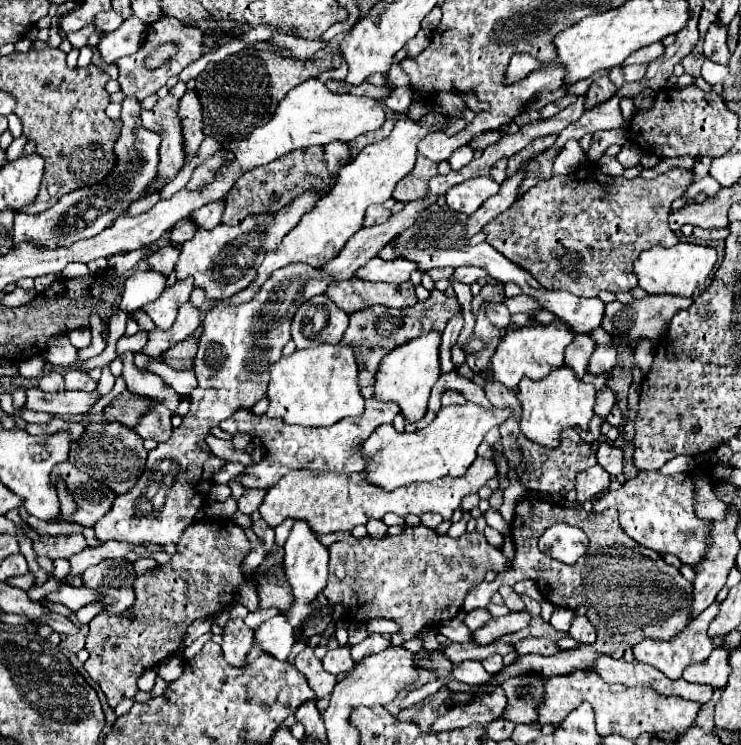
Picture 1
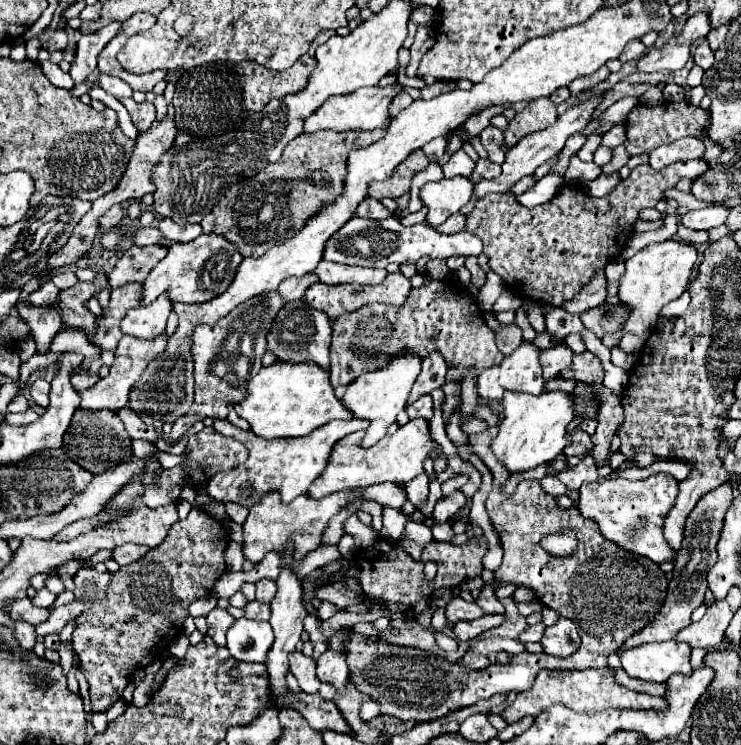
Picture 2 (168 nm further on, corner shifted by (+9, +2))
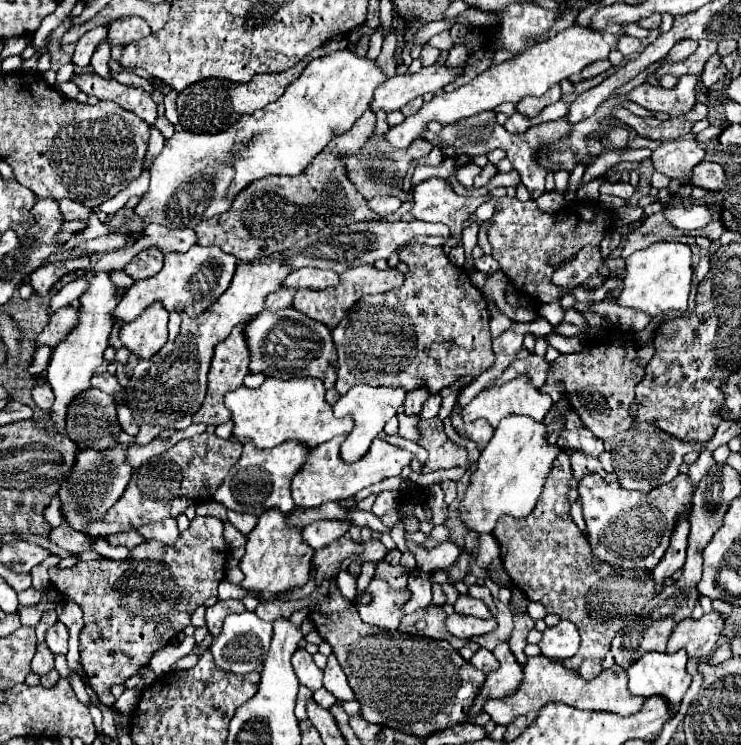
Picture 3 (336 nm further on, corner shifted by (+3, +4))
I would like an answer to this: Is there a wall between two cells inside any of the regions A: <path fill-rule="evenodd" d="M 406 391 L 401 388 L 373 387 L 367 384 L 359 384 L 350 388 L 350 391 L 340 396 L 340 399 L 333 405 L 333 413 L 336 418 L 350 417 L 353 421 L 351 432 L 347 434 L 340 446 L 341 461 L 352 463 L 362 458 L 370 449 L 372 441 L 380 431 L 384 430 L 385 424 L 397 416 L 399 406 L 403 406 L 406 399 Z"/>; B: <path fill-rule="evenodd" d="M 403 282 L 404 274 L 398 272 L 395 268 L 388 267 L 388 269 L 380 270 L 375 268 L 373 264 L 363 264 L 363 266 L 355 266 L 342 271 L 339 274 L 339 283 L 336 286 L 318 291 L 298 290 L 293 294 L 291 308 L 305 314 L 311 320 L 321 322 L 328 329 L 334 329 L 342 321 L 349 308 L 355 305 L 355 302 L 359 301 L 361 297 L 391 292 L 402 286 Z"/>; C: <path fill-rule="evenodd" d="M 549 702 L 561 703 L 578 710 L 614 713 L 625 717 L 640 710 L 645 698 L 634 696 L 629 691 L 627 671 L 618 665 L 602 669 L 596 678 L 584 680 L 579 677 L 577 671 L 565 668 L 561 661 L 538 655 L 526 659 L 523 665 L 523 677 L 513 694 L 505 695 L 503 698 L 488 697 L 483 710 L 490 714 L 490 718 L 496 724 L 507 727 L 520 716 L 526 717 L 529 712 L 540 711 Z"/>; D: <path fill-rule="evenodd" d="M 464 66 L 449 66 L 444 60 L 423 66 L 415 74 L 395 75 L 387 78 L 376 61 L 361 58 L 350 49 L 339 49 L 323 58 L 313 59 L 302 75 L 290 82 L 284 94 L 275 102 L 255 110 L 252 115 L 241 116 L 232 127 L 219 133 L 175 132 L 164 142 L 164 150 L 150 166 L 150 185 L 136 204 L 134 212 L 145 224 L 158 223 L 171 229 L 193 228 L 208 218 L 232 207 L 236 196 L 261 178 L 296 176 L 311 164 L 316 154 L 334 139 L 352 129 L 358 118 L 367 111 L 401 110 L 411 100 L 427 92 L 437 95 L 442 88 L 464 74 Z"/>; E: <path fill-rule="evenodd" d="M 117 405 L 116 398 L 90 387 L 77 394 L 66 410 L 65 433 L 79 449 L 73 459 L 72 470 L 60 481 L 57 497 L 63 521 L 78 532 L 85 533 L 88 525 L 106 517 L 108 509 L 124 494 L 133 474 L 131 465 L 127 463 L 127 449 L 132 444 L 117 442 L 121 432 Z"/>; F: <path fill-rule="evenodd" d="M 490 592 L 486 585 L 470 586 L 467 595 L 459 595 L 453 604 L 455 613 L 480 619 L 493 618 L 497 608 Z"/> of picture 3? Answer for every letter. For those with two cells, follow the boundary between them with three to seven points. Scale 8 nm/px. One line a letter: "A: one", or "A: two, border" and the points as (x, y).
A: one
B: one
C: one
D: two, border (387, 78), (373, 91), (370, 104), (371, 110)
E: two, border (117, 444), (104, 449), (97, 449), (94, 446), (85, 446), (79, 449)
F: two, border (467, 595), (469, 594), (479, 599), (493, 614)

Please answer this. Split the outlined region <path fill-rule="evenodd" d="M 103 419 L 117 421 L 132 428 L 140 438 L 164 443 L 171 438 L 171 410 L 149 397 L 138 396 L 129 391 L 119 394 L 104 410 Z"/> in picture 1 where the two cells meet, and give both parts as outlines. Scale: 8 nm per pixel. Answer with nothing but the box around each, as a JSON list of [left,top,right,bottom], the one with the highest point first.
[[103,391,158,429],[134,403,174,443]]

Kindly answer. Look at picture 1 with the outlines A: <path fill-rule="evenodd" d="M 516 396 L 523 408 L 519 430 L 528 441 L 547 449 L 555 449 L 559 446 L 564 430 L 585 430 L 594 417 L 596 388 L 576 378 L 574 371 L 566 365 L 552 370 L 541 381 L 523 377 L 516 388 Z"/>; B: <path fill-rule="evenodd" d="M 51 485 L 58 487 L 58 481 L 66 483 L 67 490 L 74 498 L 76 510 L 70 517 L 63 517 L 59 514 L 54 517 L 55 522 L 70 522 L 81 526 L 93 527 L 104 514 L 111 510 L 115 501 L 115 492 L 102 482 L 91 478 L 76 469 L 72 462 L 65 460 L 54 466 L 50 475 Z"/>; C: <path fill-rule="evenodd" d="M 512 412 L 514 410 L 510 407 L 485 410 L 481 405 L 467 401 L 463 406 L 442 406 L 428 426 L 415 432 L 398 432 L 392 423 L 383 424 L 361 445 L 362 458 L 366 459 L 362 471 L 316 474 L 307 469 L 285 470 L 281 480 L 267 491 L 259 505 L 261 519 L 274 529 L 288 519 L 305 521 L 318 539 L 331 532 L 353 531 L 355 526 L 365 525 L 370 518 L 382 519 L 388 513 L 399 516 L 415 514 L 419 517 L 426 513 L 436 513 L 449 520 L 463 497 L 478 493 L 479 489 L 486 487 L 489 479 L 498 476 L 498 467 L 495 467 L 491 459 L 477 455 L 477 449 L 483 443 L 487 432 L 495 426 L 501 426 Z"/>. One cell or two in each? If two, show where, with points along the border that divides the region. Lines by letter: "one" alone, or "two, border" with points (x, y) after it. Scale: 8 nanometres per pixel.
A: one
B: one
C: two, border (478, 455), (462, 475), (412, 482), (392, 490), (372, 485), (362, 471)

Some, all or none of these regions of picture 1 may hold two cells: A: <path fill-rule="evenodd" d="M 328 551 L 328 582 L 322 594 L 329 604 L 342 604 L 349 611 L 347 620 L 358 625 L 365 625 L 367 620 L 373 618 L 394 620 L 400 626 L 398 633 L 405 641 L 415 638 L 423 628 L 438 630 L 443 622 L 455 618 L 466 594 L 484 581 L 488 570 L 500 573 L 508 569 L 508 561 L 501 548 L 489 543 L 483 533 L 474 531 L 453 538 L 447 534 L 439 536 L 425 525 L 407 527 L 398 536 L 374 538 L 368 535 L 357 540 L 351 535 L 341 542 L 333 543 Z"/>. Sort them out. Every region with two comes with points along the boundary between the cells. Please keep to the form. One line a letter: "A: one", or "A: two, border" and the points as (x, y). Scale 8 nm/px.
A: one

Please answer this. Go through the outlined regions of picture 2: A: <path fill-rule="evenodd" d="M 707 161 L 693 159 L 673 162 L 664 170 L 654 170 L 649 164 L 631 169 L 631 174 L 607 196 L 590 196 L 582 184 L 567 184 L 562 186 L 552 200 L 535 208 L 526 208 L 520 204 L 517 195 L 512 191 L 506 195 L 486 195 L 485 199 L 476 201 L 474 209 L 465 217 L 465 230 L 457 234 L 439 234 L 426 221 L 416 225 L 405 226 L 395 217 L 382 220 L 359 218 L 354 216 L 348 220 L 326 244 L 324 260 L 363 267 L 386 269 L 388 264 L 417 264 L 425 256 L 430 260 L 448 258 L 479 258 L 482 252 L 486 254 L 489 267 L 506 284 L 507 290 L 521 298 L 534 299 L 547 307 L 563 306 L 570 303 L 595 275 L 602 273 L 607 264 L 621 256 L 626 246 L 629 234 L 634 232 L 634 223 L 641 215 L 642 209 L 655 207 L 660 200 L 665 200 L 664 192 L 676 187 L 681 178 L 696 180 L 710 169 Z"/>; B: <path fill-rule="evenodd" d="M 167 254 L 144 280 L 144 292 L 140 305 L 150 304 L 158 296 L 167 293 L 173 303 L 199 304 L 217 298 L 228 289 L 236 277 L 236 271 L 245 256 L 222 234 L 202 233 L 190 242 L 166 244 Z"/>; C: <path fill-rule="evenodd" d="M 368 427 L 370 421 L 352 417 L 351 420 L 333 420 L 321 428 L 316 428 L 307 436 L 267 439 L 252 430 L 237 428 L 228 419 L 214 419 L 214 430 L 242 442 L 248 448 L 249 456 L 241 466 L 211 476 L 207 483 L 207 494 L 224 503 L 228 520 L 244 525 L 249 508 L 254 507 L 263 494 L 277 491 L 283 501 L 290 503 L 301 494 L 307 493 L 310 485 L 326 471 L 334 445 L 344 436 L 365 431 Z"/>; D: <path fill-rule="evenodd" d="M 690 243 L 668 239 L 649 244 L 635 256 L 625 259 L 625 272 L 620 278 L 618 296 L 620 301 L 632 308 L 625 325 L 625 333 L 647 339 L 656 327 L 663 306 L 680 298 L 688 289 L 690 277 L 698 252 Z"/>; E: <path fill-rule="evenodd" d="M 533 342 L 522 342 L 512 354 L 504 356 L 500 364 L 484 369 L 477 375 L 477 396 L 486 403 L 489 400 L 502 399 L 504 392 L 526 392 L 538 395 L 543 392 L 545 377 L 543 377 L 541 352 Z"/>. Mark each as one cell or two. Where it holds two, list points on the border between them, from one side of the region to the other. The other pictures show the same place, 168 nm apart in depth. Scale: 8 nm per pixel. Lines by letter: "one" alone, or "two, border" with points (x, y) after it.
A: two, border (464, 230), (475, 235), (481, 241), (483, 251)
B: one
C: two, border (224, 503), (226, 501), (235, 501), (242, 503), (248, 509)
D: one
E: one

